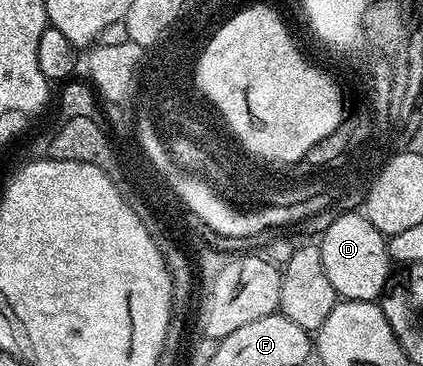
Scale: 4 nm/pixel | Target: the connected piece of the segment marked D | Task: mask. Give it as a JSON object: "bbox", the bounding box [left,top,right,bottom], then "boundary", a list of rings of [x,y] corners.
{"bbox":[318,210,390,301],"boundary":[[[344,210],[337,220],[328,224],[324,237],[318,240],[322,254],[322,266],[326,266],[326,275],[330,277],[330,286],[334,286],[337,297],[345,300],[370,300],[379,301],[384,294],[384,289],[390,283],[390,261],[388,258],[388,242],[386,237],[372,225],[367,216],[356,210]]]}

